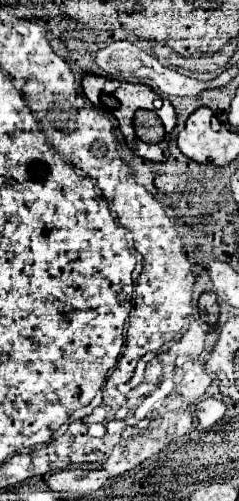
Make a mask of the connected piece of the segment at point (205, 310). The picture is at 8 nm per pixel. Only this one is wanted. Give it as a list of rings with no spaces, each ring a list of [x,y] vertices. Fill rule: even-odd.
[[[213,292],[201,294],[201,298],[199,298],[199,314],[201,314],[201,320],[205,324],[209,324],[211,328],[217,326],[217,320],[219,320],[219,304],[217,304],[217,296]]]

